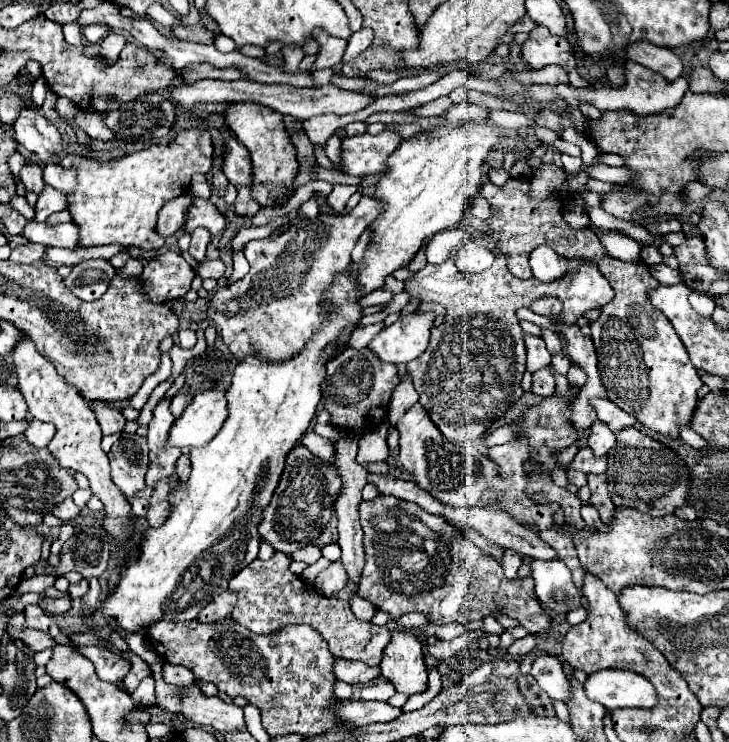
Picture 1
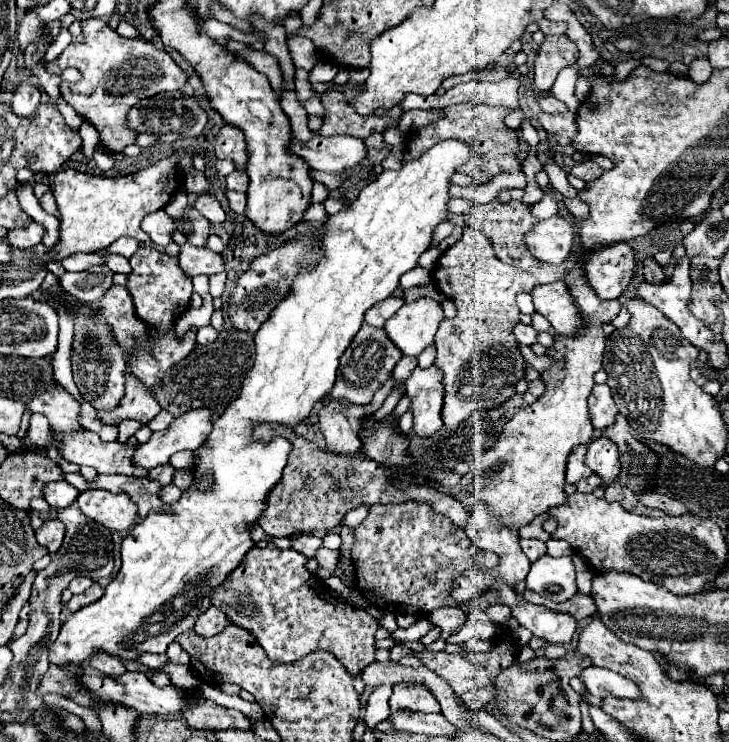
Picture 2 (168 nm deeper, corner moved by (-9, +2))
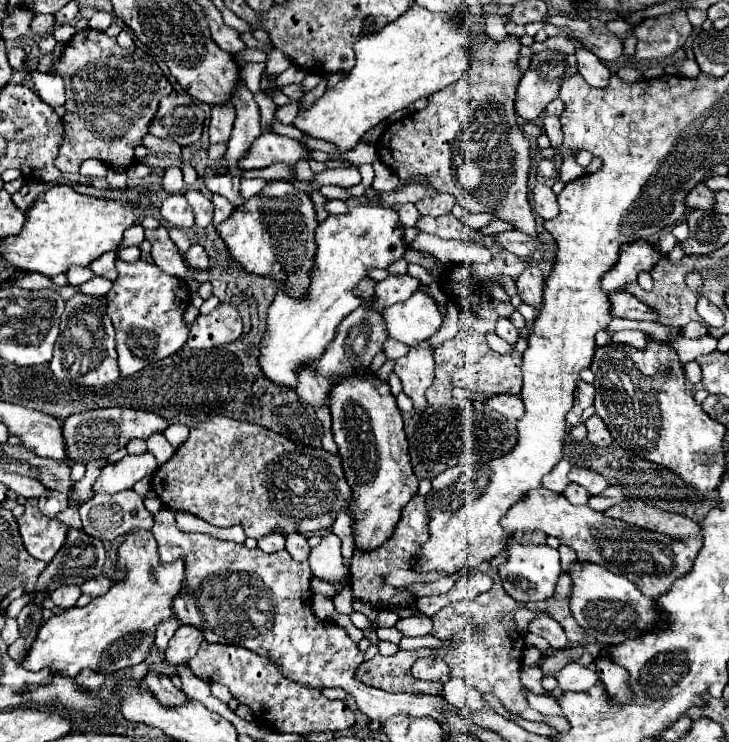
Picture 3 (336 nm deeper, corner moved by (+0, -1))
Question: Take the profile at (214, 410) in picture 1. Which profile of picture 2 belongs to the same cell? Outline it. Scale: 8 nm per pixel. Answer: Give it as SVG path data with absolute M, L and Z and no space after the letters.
M189 409L189 413L175 417L167 429L153 433L147 443L139 445L133 461L145 469L153 469L157 465L165 465L177 451L195 451L211 433L213 419L213 409Z

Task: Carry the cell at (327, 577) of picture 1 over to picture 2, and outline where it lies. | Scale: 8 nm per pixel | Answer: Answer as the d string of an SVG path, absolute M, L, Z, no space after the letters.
M321 547L321 549L317 551L317 557L315 557L315 559L319 561L319 565L321 565L323 569L329 569L329 571L333 573L335 567L337 567L337 563L339 563L339 551L329 551L329 549Z

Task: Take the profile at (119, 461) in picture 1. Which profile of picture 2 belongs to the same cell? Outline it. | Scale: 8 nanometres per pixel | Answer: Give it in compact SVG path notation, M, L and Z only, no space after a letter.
M81 431L67 437L63 443L63 457L77 465L89 465L97 473L105 475L127 475L127 477L147 477L147 471L133 465L133 453L137 445L131 443L105 443L93 431Z

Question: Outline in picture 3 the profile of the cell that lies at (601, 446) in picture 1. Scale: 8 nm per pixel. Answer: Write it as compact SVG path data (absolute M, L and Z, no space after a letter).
M572 468L570 474L568 474L568 480L572 484L580 484L582 488L586 488L590 496L600 494L602 490L606 490L610 486L600 474L592 472L592 470L586 470L586 468Z

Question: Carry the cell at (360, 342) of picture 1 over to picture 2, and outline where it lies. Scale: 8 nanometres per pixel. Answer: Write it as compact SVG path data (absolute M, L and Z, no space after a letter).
M387 297L385 301L379 301L377 305L373 305L373 309L369 309L369 311L365 313L365 323L381 329L381 327L385 325L385 321L387 321L389 317L393 317L403 303L405 303L405 301L399 299L399 297Z

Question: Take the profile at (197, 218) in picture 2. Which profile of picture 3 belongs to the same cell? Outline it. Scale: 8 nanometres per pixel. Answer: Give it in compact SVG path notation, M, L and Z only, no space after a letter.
M170 194L164 200L164 206L160 212L162 212L162 218L174 228L192 228L194 226L192 208L182 194Z

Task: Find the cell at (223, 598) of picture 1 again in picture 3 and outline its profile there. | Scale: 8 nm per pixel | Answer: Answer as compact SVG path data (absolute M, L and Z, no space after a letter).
M180 626L172 636L166 650L166 664L170 666L186 666L188 660L196 654L204 636L194 626Z

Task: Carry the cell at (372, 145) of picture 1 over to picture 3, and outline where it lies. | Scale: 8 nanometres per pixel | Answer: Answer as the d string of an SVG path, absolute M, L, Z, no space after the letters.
M262 132L252 148L244 154L238 168L240 170L252 170L252 168L266 168L270 164L282 162L282 164L296 164L298 160L308 158L308 152L304 146L292 138Z

